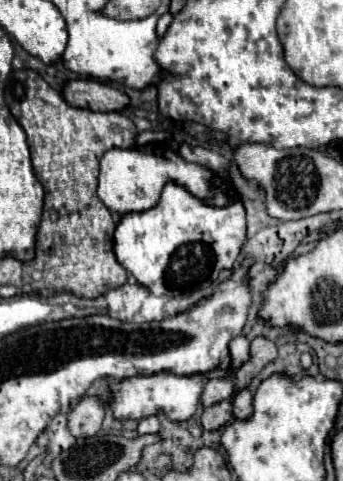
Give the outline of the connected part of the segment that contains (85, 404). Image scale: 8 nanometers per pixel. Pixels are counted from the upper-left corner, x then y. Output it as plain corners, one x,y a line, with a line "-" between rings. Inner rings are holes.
86,396
68,414
68,430
76,438
94,436
100,430
104,416
106,416
106,412
104,412
102,400

